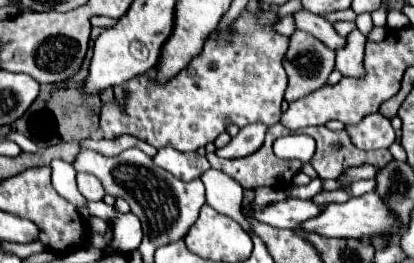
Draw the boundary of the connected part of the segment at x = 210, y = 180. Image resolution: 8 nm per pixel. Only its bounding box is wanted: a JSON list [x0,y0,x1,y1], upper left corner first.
[201,170,249,230]

